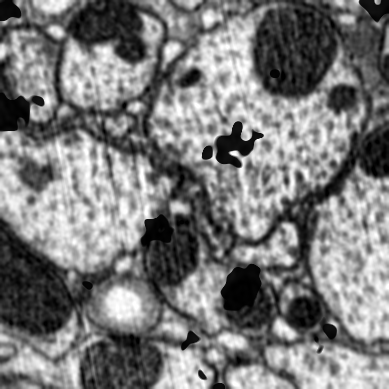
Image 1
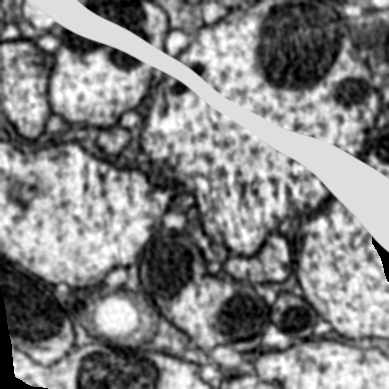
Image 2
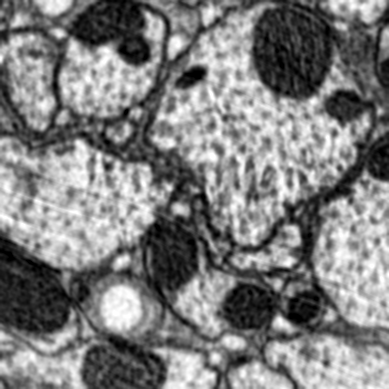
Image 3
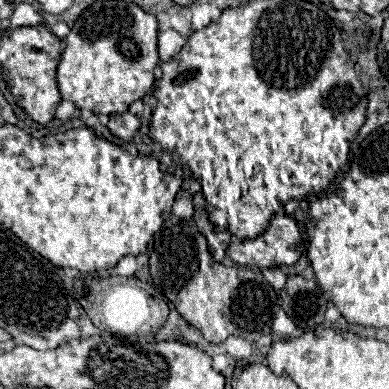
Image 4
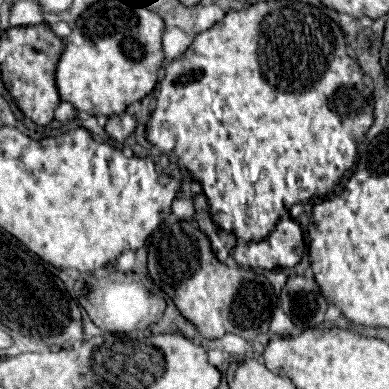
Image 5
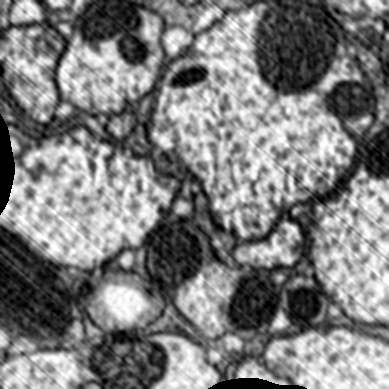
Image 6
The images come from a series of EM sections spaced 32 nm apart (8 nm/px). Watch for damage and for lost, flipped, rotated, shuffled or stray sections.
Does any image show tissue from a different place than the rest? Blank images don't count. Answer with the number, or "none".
none

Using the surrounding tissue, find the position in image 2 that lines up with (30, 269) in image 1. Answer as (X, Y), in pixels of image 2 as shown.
(19, 284)

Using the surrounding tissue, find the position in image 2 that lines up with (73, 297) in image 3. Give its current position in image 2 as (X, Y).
(69, 308)

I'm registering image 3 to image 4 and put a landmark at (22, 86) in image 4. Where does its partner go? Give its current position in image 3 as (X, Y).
(20, 92)

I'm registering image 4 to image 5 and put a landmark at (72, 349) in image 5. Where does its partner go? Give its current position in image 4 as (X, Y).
(69, 346)

